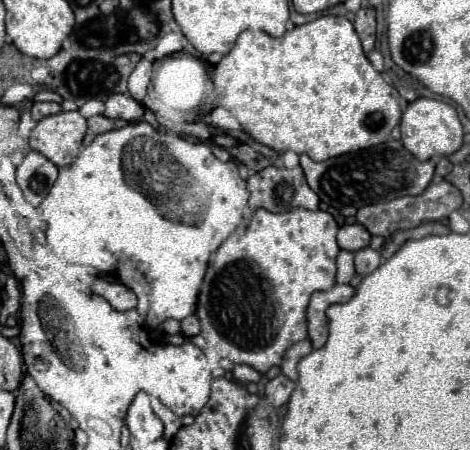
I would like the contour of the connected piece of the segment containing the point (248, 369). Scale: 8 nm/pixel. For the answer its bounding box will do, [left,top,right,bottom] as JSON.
[232,366,260,384]

